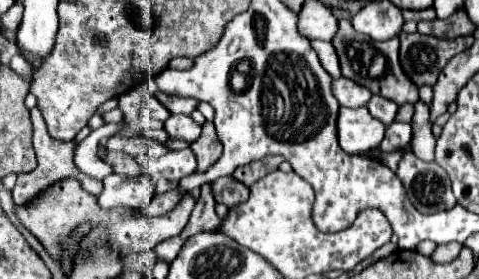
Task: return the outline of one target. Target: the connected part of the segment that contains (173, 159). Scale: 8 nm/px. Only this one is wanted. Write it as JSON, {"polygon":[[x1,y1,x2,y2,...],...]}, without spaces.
{"polygon":[[187,147,187,149,183,149,183,151,165,153,163,157,159,157,157,167,159,167,161,175,163,175,167,181,179,181,179,179,183,179,183,177,187,177,189,173,195,171,197,159,195,159,193,151]]}

